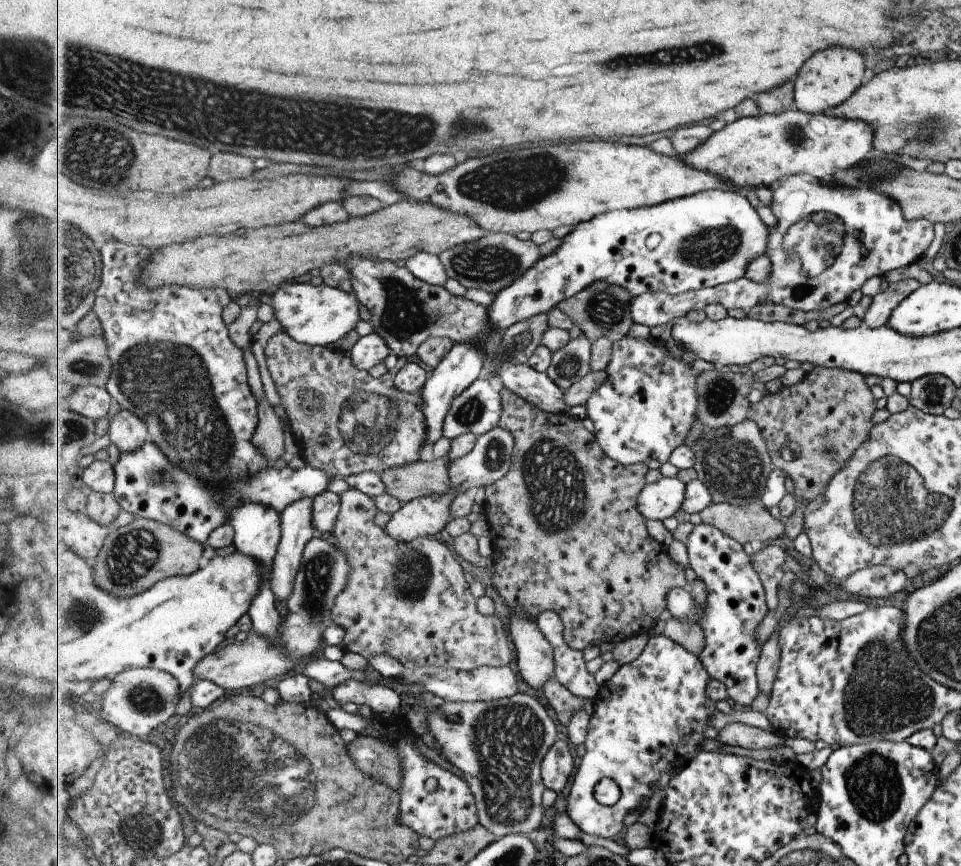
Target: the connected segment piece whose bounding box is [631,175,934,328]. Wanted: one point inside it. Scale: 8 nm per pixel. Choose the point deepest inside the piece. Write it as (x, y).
(828, 238)

